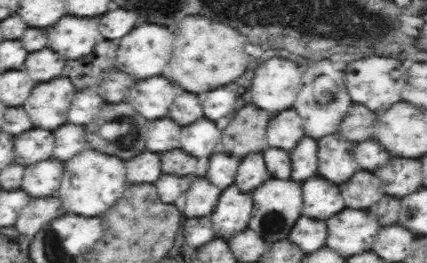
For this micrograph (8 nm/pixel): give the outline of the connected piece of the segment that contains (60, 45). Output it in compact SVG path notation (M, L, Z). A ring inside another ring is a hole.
M63 17L47 31L47 37L49 47L53 47L65 59L79 59L89 55L95 43L103 39L99 33L99 17Z

